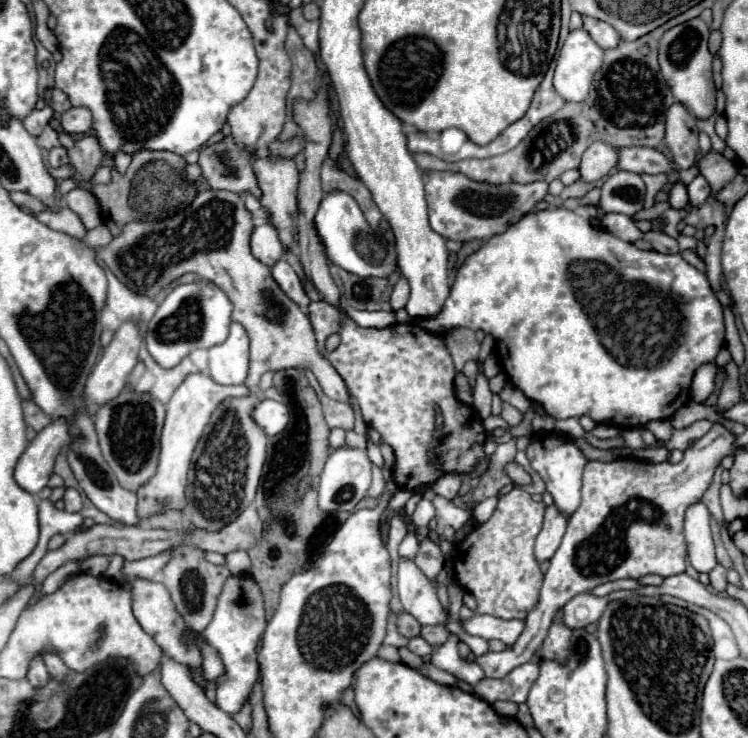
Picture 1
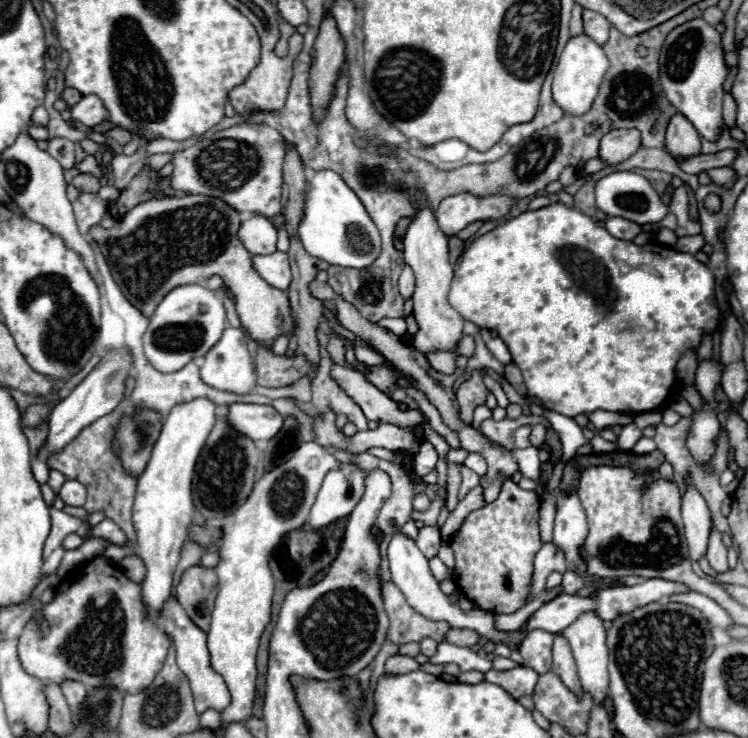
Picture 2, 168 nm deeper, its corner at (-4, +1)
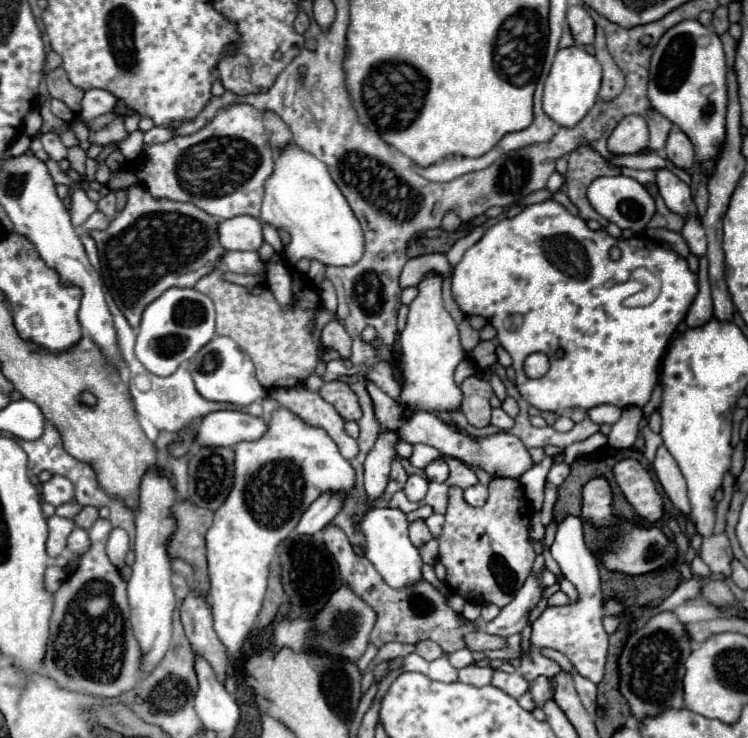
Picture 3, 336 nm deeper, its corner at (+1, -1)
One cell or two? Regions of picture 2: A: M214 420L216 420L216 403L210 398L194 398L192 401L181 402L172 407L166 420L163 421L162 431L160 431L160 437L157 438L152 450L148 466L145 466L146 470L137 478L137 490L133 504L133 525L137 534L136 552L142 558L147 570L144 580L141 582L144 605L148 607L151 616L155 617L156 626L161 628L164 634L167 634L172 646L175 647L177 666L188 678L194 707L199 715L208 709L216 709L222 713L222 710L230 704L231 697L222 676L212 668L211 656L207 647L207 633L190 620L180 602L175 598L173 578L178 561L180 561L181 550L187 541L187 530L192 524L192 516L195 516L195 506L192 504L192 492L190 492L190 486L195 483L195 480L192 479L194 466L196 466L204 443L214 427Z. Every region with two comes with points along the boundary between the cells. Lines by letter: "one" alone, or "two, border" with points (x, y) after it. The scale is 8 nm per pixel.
A: two, border (173, 594), (163, 602), (155, 616)

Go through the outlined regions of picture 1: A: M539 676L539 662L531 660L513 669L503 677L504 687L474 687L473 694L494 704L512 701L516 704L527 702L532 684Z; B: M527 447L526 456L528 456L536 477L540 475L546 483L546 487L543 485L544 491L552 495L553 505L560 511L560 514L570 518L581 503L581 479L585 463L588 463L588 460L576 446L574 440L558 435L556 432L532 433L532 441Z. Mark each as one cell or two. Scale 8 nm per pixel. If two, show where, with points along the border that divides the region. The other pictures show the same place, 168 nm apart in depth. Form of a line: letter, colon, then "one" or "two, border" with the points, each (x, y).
A: one
B: one

